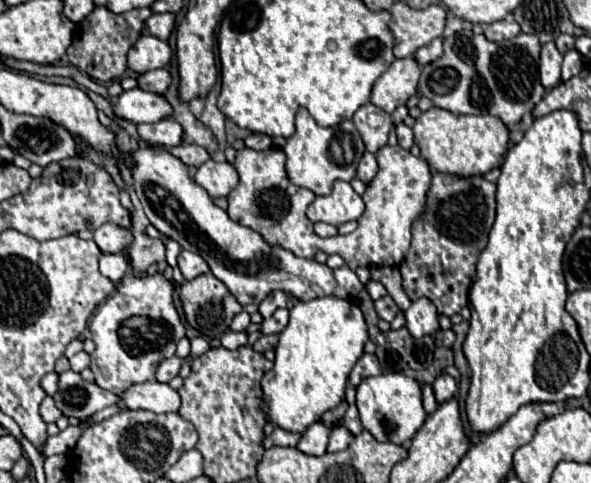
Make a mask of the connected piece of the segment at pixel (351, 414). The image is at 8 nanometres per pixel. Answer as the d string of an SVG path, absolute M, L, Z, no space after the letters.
M350 405L350 407L348 407L342 425L344 425L354 437L356 437L358 433L362 433L362 423L360 423L360 417L358 417L358 409L356 409L356 405Z

